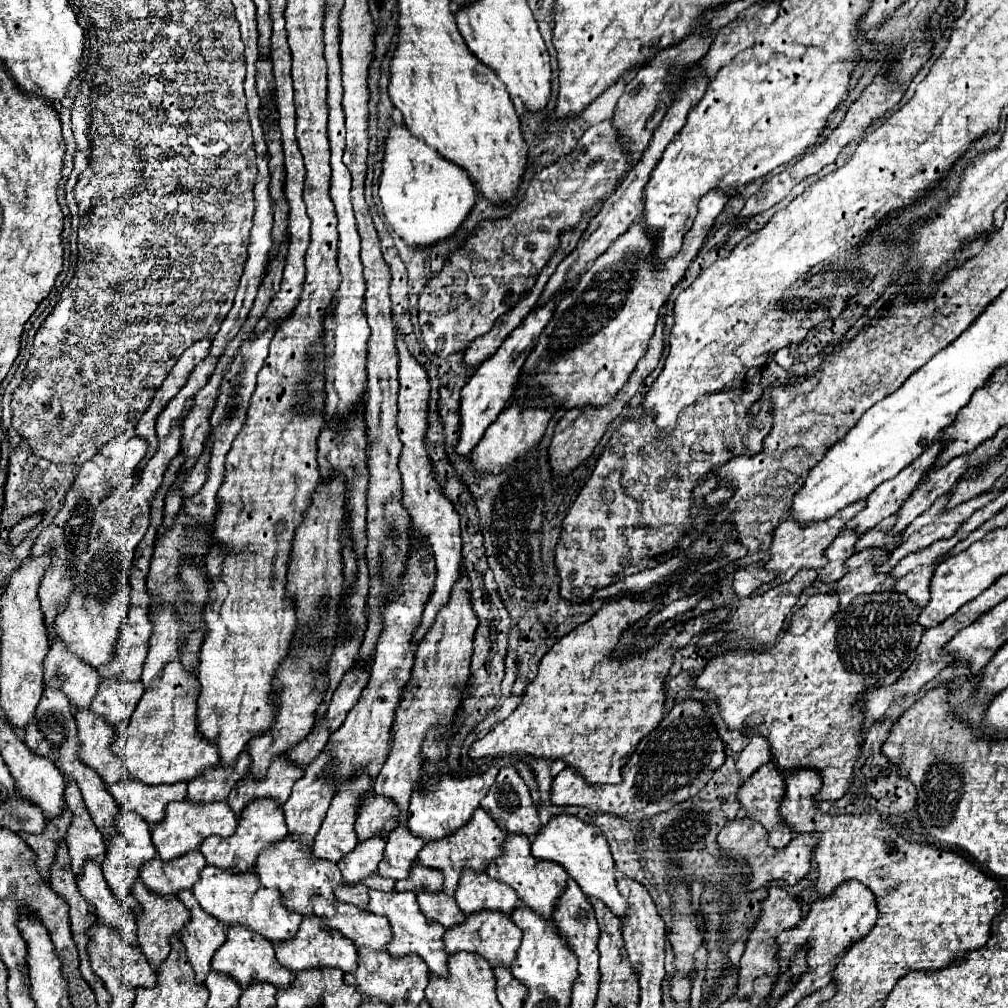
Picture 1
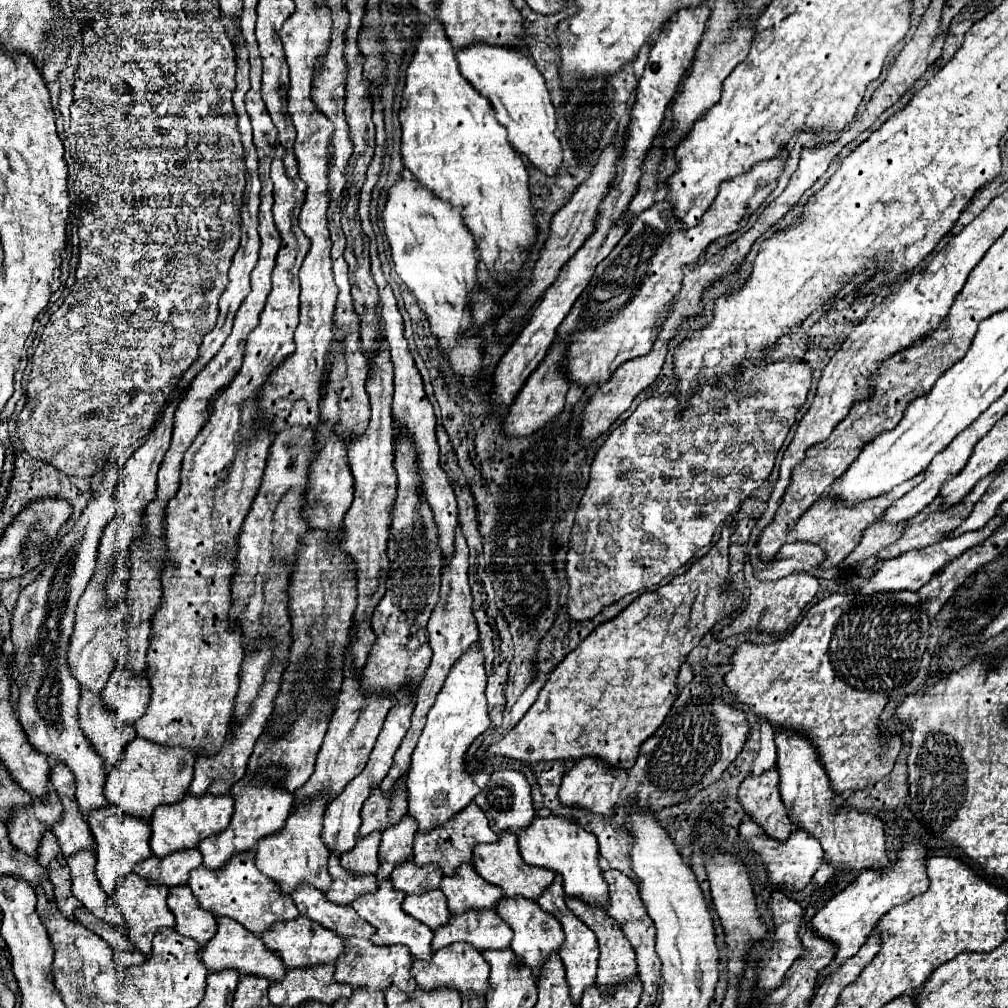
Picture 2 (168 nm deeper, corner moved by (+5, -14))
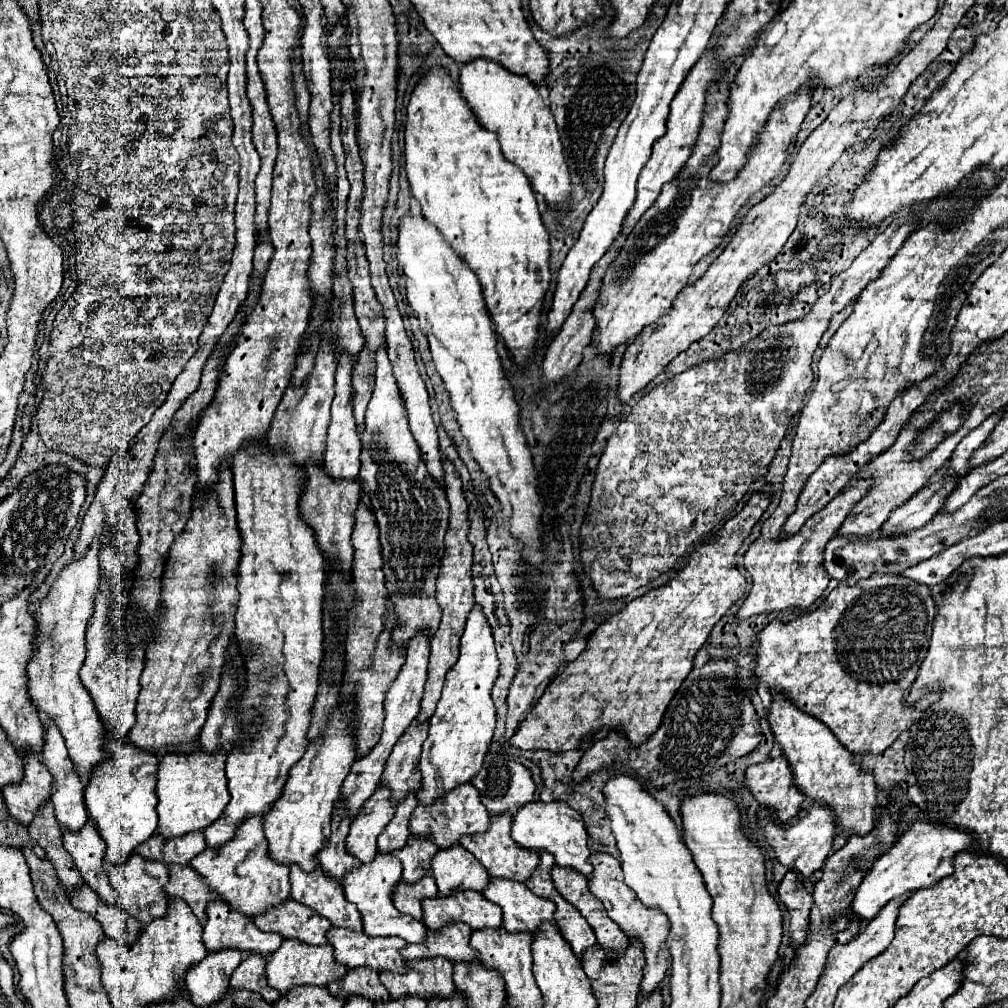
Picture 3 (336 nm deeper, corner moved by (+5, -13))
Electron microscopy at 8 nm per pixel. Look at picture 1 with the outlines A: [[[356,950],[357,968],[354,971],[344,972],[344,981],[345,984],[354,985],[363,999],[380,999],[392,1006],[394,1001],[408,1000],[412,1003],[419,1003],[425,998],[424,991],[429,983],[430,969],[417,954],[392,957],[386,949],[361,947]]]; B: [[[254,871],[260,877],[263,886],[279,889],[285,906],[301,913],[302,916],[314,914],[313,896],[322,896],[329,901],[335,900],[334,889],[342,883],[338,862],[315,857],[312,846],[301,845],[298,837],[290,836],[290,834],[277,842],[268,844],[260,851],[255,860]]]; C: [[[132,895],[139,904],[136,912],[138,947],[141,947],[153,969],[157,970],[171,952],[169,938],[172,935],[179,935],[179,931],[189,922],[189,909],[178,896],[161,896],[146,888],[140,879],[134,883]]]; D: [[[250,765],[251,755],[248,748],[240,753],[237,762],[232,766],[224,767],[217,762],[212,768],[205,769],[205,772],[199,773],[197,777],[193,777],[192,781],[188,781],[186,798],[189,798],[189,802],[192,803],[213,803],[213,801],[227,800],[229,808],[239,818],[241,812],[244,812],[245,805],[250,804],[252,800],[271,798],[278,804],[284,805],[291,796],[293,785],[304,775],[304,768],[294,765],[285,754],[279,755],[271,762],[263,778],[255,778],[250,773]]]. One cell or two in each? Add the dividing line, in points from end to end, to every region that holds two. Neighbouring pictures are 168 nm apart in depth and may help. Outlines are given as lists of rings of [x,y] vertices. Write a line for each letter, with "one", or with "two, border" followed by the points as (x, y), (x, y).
A: one
B: one
C: one
D: two, border (249, 772), (232, 787), (228, 792), (227, 799)

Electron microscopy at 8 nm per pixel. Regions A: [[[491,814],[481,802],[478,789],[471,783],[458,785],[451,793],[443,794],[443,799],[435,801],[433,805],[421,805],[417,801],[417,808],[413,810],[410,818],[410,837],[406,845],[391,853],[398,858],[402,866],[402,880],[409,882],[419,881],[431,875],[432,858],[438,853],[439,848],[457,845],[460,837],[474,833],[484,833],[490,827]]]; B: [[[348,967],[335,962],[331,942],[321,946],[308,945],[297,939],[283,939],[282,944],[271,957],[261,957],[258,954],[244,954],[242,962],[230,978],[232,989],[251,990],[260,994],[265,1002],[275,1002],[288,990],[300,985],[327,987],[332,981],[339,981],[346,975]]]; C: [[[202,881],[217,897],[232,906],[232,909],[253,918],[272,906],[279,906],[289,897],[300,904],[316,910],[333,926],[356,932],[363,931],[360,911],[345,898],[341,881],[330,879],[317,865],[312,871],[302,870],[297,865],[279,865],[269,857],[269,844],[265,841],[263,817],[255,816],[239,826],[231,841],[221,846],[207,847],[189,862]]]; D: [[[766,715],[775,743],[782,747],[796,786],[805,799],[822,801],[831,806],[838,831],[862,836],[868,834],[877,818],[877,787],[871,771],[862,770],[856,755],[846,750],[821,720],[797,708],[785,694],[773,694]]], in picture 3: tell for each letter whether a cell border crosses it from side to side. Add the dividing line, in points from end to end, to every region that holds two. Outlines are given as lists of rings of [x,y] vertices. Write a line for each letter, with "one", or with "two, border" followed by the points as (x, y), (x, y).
A: two, border (410, 833), (428, 837), (438, 849)
B: two, border (267, 957), (264, 969), (266, 981), (281, 994)
C: two, border (289, 865), (288, 879), (290, 886), (289, 894), (291, 896)
D: one

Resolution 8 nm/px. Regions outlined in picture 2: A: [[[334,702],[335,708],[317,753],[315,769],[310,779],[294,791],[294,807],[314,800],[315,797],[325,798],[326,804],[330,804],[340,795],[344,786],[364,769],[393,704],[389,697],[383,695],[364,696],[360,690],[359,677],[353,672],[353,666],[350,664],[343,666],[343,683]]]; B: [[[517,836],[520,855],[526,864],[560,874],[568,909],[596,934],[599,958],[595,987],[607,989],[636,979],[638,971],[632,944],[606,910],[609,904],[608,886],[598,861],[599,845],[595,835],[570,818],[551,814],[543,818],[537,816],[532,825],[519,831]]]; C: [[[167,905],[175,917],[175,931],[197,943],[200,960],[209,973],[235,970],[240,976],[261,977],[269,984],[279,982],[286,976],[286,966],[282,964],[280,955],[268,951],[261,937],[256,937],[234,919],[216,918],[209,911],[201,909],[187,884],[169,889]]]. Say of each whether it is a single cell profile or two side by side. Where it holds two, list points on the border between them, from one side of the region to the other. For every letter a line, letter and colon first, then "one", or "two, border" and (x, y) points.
A: one
B: two, border (565, 896), (574, 896), (586, 903), (605, 909)
C: two, border (217, 918), (215, 933), (200, 949)

